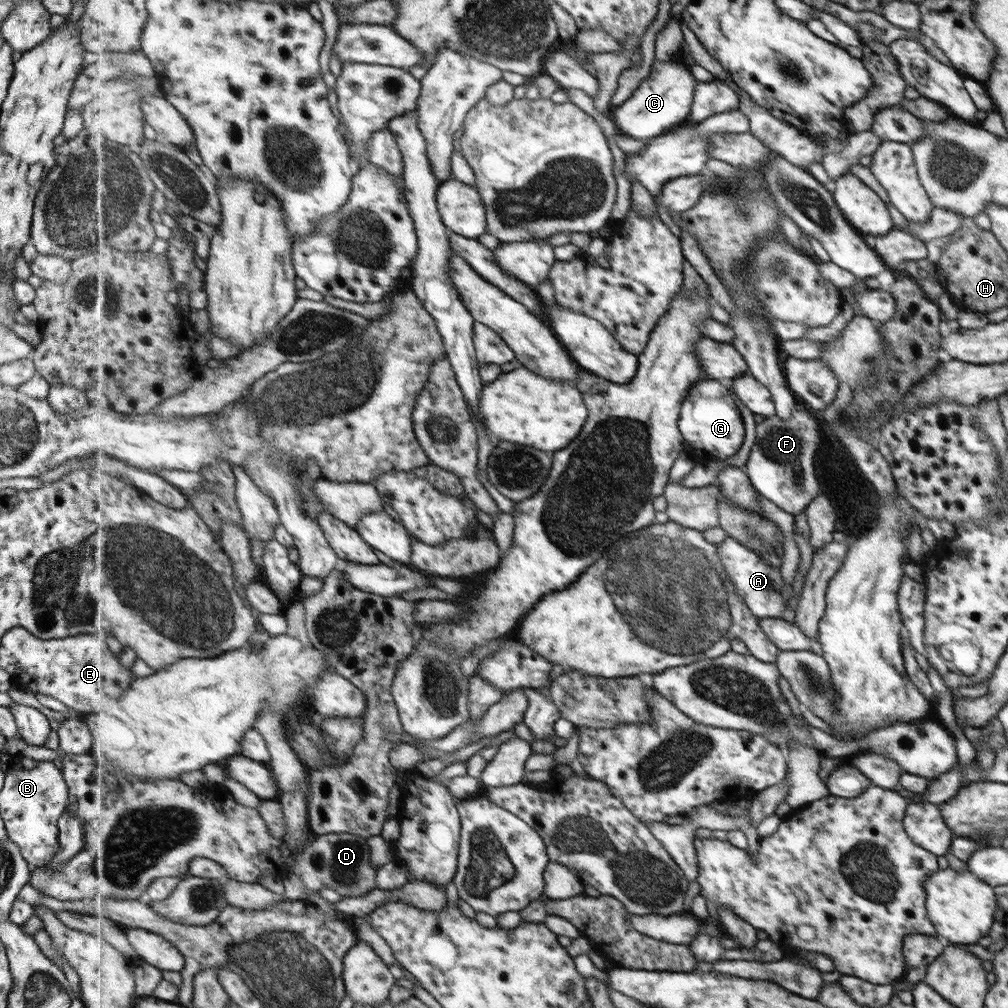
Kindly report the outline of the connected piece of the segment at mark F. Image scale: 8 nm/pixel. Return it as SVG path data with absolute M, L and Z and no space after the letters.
M797 402L789 420L779 420L774 414L756 426L756 438L744 467L759 495L777 508L796 515L820 493L813 476L813 454L821 444L821 430L817 420Z

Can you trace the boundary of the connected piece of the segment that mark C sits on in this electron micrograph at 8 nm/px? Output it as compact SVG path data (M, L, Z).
M680 56L668 62L662 62L662 59L656 57L651 73L622 105L615 108L613 122L618 132L639 140L655 138L687 122L694 103L695 89L699 84L689 67L690 64Z

